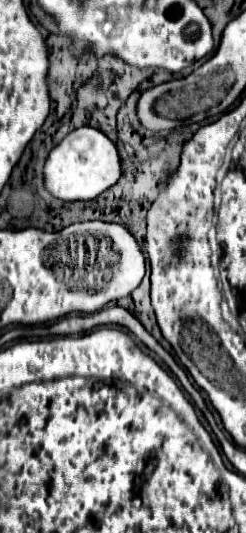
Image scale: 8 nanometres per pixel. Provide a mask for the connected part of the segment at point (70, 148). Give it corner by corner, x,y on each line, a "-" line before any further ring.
82,126
72,130
60,144
56,144
44,164
44,186
46,190
64,202
94,200
106,188
114,186
120,178
120,158
114,142
100,130

